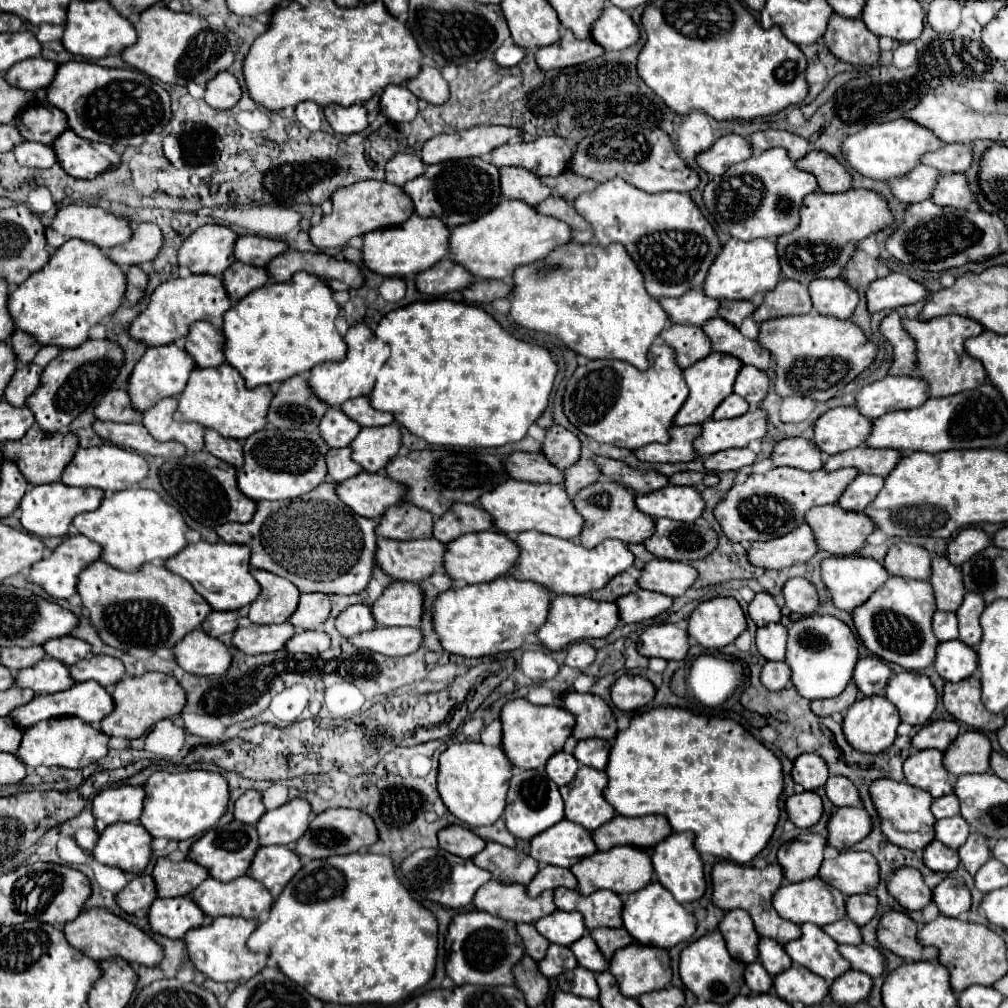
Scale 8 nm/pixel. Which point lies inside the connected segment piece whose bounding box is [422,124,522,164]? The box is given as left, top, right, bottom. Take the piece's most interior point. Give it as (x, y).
(480, 141)

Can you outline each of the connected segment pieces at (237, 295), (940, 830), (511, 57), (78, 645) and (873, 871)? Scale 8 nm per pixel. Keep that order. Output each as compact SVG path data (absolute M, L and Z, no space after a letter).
M234 262L222 276L224 286L232 298L232 302L242 300L244 296L248 296L252 290L262 288L264 284L268 284L270 274L268 270L262 266L248 266L244 262Z
M962 816L936 820L936 824L934 824L934 838L952 848L962 846L964 840L968 838L968 834L970 834L970 826L966 824L966 820Z
M506 42L504 46L500 46L500 50L496 50L496 54L494 54L496 64L502 66L502 68L516 66L522 58L524 58L524 50L518 48L518 46L514 46L514 44L510 44L510 42Z
M72 636L48 640L44 644L44 650L50 658L56 658L56 660L64 662L66 666L72 666L72 664L84 660L88 654L92 654L92 646L88 646L88 642L84 642L80 638L72 638Z
M840 852L832 860L824 860L818 878L824 878L830 886L846 896L868 894L878 886L878 864L868 852Z

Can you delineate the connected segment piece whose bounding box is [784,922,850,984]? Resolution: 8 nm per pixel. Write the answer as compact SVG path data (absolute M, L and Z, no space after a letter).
M802 924L802 936L784 946L794 964L800 964L814 974L820 974L828 984L850 970L850 964L838 954L838 944L816 924Z

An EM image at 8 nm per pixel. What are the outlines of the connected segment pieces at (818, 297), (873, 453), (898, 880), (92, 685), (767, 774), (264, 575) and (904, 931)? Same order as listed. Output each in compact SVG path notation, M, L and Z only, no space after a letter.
M818 278L808 286L814 312L836 318L850 318L858 306L858 290L848 286L844 278Z
M858 446L846 452L828 456L824 460L824 470L838 470L838 468L854 466L862 474L888 476L890 470L896 468L896 462L900 462L900 458L902 458L900 450L868 450L868 446Z
M914 868L894 870L886 882L886 888L888 894L906 910L922 910L932 900L932 890Z
M78 682L74 684L70 690L64 692L56 692L56 694L46 694L46 696L36 696L32 702L16 708L12 712L12 718L18 726L22 728L30 728L42 720L50 720L50 718L58 718L58 716L78 716L88 724L98 724L102 722L110 712L114 710L114 698L112 694L102 688L98 682Z
M656 706L650 708L648 712L640 712L636 716L632 716L630 726L626 730L620 730L614 738L612 750L610 750L610 758L608 758L608 766L606 766L606 774L608 774L608 786L604 788L604 798L608 800L608 804L622 816L648 816L648 814L664 814L672 826L674 832L694 832L694 846L700 854L712 854L720 860L728 860L728 862L736 862L736 864L746 864L748 860L752 860L760 850L764 850L764 846L768 844L774 826L778 822L780 810L778 810L778 796L782 792L782 764L780 760L762 744L758 742L754 736L748 736L744 732L744 728L730 720L730 718L712 718L712 716L698 716L692 714L690 710L684 708L672 708L672 706Z
M252 568L252 576L262 586L260 596L250 604L248 618L254 624L282 624L286 622L298 604L300 592L292 582L272 572Z
M896 910L884 912L876 928L876 938L884 948L906 960L930 962L938 958L936 948L924 948L916 942L916 922L910 920L904 912Z

